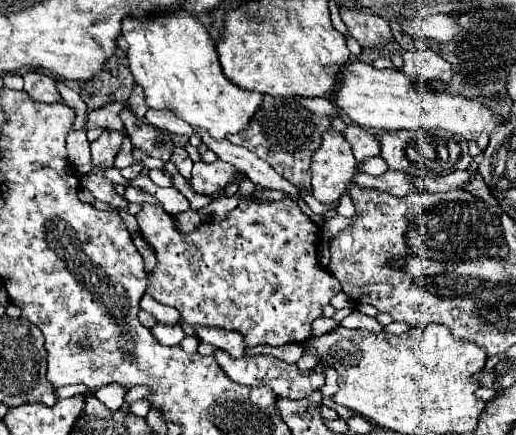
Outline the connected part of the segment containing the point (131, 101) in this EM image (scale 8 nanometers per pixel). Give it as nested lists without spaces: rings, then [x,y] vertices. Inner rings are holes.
[[[140,85],[134,86],[134,91],[132,91],[132,95],[128,97],[128,101],[126,101],[130,106],[130,109],[135,112],[136,118],[142,121],[145,120],[145,114],[148,110],[148,106],[145,102],[144,93],[142,93],[142,89],[140,89]]]

